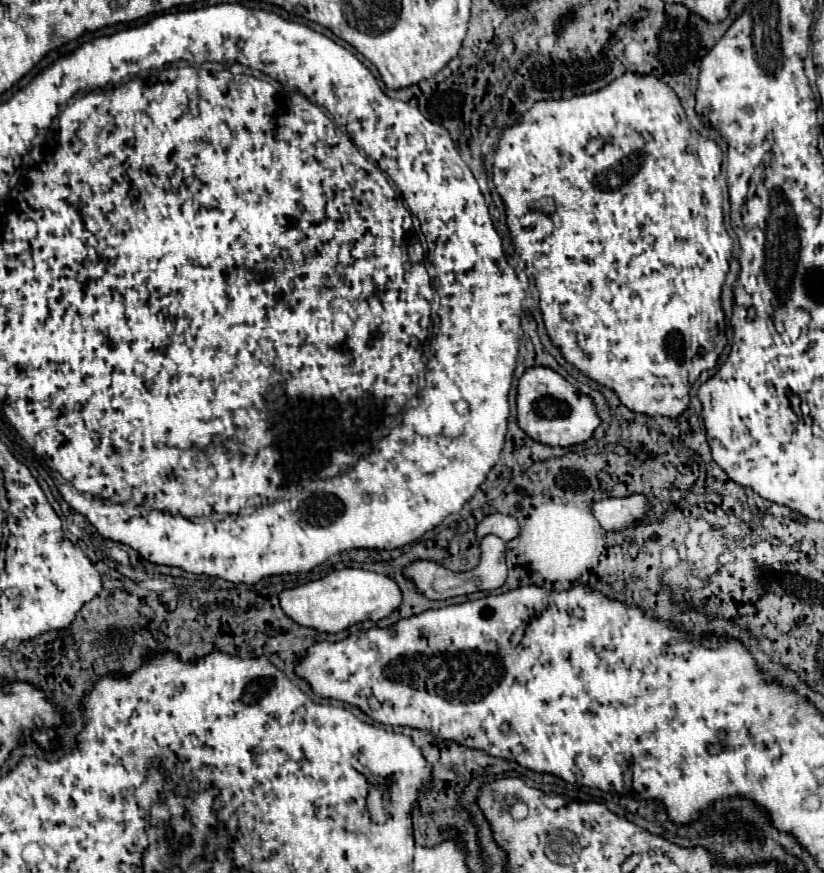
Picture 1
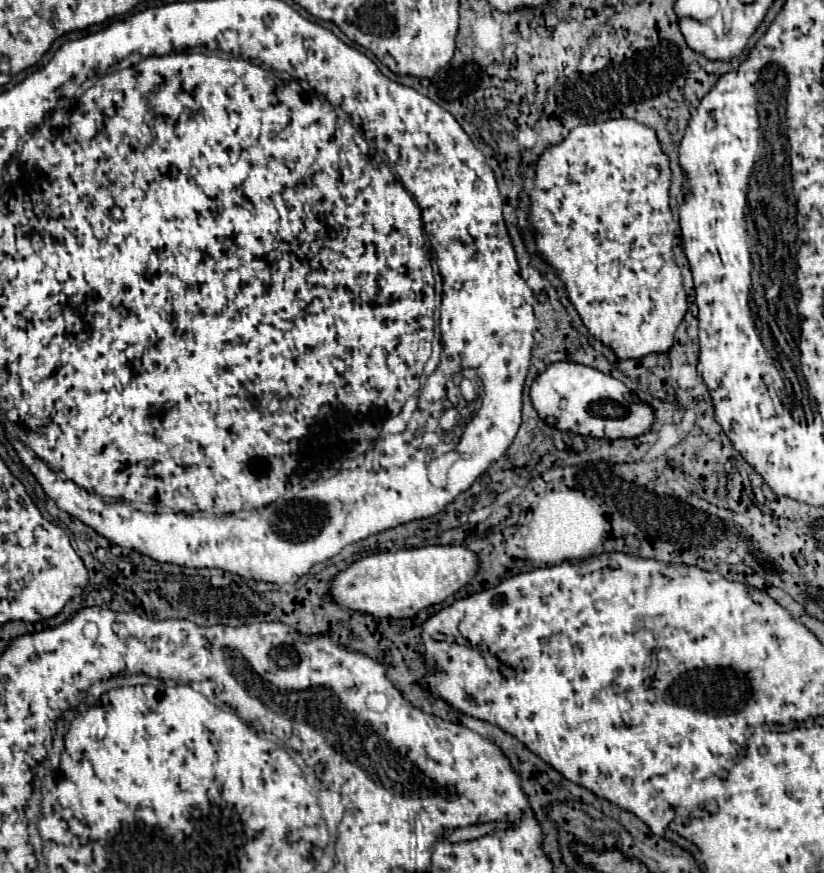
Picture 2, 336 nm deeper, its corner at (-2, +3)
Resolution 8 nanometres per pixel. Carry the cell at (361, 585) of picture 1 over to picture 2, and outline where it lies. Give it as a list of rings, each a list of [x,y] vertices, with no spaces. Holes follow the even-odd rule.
[[[423,546],[373,554],[353,562],[331,580],[331,598],[339,606],[375,618],[411,618],[419,610],[439,604],[463,588],[475,576],[477,566],[477,556],[463,546]]]

